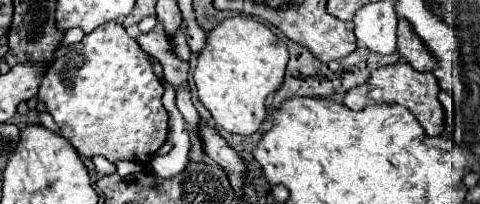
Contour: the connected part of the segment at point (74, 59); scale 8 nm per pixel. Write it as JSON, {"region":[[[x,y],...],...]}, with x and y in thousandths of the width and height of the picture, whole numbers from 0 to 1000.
{"region":[[[227,103],[177,172],[173,201],[144,230],[123,230],[115,250],[115,309],[94,368],[77,475],[110,564],[127,662],[148,681],[165,760],[177,760],[181,779],[215,760],[231,799],[277,789],[306,809],[327,730],[348,691],[352,652],[352,554],[335,505],[340,446],[344,436],[319,348],[315,279],[285,221],[277,181],[265,172],[256,123]]]}

